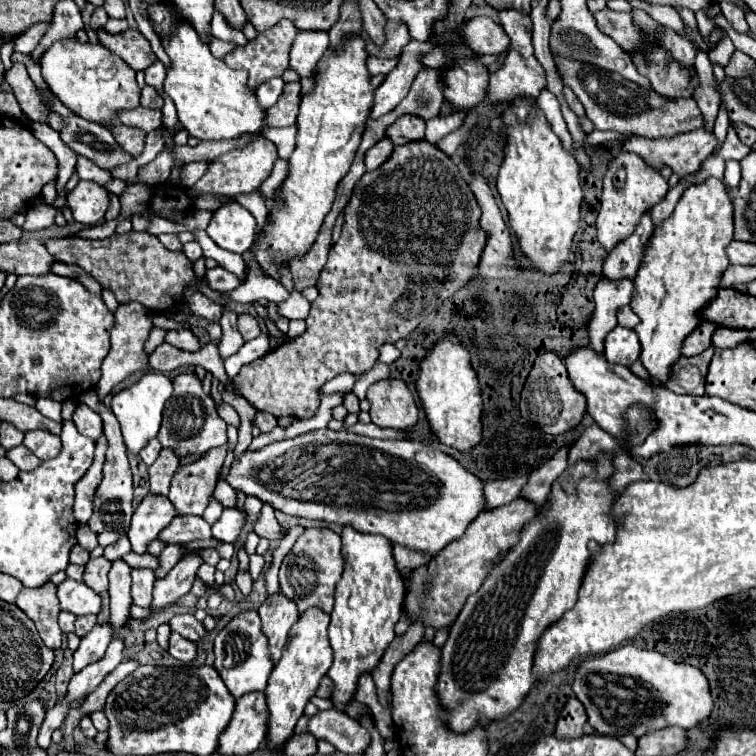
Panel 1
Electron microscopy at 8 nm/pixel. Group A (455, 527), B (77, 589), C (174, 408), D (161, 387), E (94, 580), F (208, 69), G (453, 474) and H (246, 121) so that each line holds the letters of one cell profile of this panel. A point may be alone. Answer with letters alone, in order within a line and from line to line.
A G
B
C
D
E
F H

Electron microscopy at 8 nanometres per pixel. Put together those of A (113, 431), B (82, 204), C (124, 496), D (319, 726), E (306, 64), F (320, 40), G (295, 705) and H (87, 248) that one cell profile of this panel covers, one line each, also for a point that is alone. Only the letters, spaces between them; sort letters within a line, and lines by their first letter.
A C
B
D
E F
G
H

